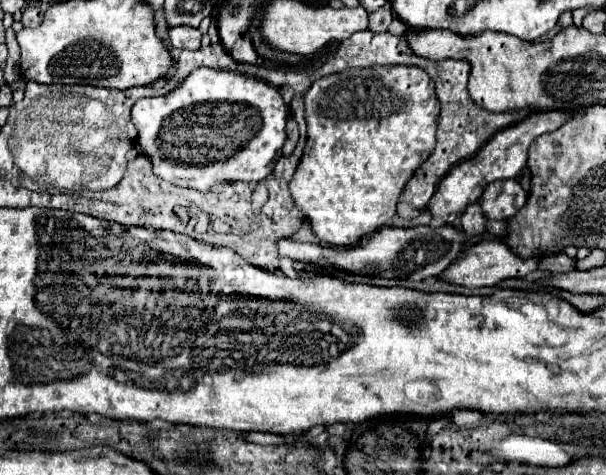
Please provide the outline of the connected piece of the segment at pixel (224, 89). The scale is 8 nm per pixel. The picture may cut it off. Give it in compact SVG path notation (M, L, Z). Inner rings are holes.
M197 68L171 94L137 100L131 118L139 130L137 150L145 156L149 154L153 172L171 184L205 192L219 182L259 182L271 174L275 162L281 158L289 106L283 102L279 88L269 82L247 78L237 72Z

